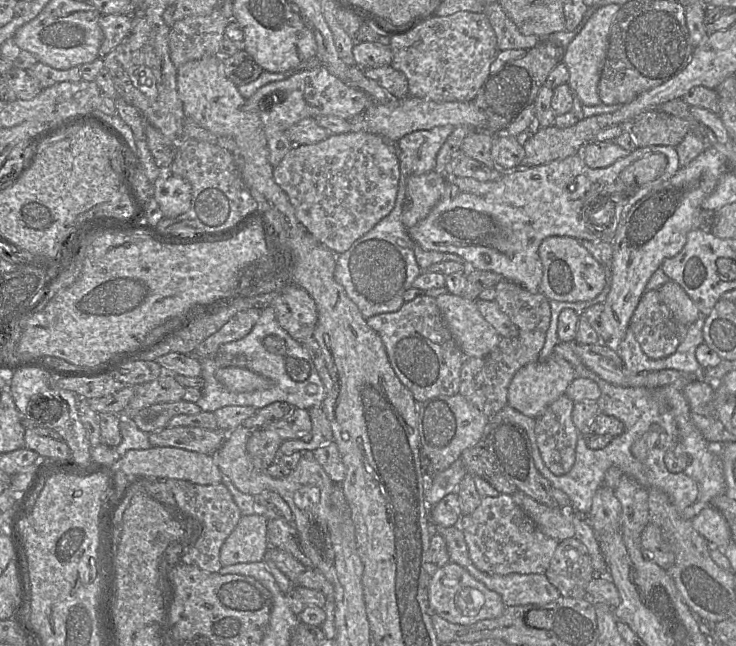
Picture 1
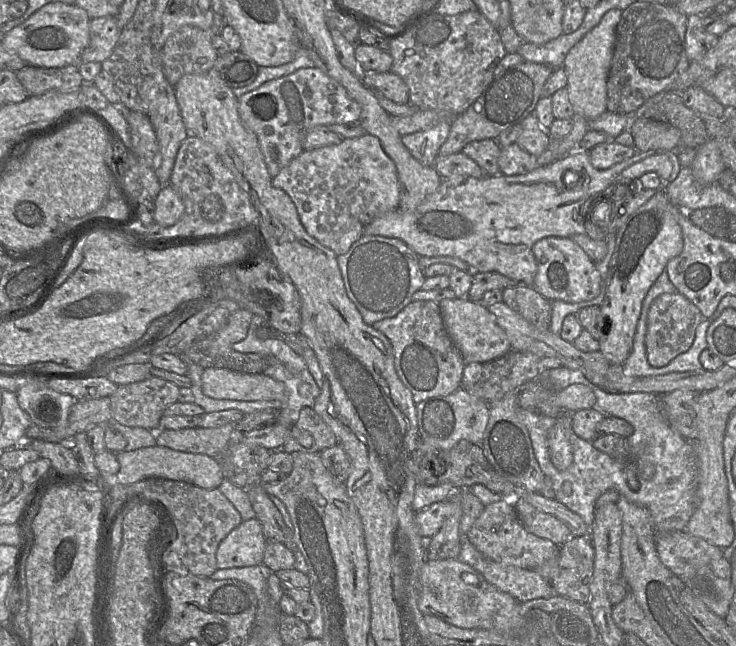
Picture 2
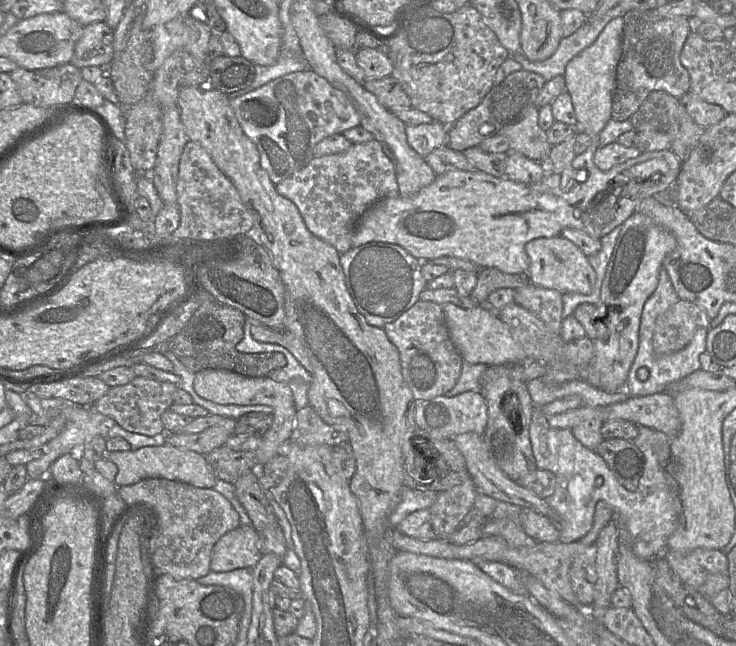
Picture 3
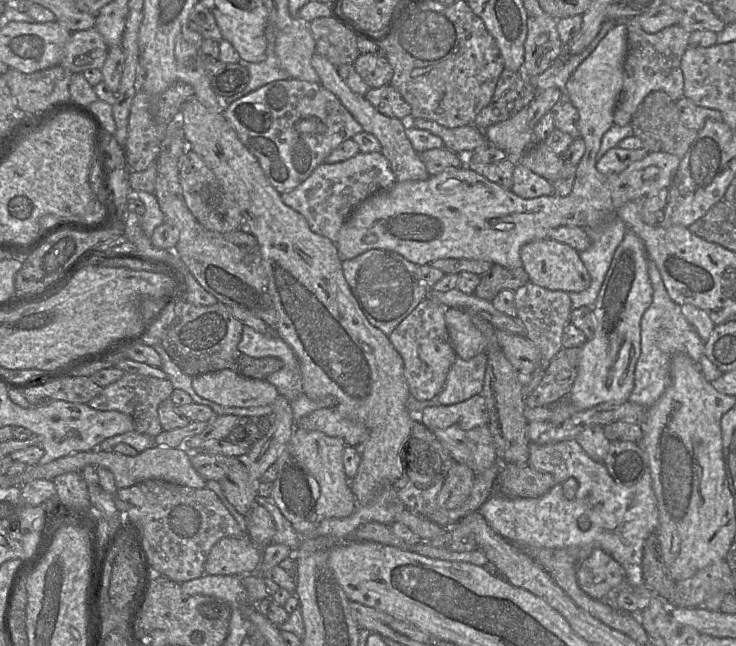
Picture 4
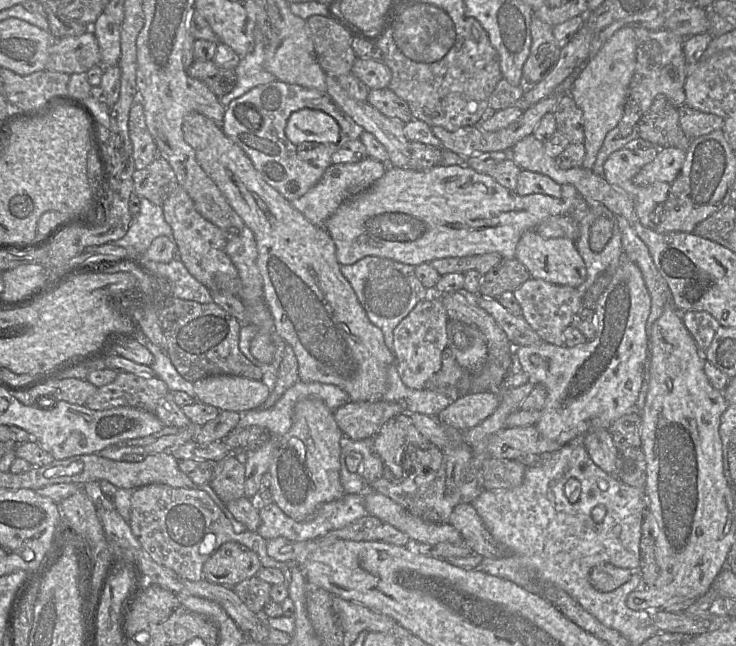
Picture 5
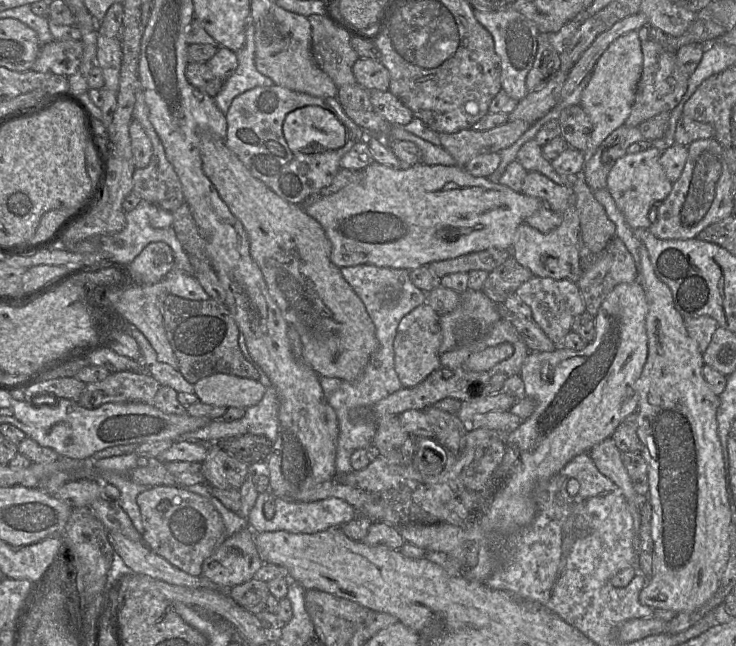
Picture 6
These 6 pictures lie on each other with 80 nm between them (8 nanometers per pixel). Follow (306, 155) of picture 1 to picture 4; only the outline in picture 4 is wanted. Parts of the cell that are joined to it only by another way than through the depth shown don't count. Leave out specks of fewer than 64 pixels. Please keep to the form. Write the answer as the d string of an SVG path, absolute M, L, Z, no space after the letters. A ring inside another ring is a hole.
M359 152L337 163L320 164L297 188L282 193L283 202L304 216L311 230L336 244L338 234L353 210L365 199L396 182L388 159L382 152Z

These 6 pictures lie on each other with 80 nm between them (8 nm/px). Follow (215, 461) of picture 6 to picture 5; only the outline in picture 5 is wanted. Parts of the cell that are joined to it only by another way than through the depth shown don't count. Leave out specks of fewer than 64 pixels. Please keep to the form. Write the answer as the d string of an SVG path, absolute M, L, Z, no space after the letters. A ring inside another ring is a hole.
M229 455L216 462L214 477L210 481L210 485L219 498L224 503L228 503L243 497L245 484L244 459Z

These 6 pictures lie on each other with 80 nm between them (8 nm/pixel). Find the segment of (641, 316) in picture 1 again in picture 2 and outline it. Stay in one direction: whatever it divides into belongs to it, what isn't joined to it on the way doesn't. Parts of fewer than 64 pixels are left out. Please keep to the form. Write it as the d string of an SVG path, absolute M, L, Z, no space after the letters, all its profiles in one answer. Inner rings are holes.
M662 294L651 304L647 318L645 346L648 362L654 367L668 364L692 345L697 326L705 319L699 308L682 294Z

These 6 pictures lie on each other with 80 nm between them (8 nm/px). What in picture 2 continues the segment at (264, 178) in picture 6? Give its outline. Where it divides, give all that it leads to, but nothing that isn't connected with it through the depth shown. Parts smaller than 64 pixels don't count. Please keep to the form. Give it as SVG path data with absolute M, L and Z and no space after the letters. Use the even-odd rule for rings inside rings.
M311 67L266 81L242 95L238 98L238 111L243 123L256 134L269 174L274 178L304 151L303 140L312 128L357 121L361 106L339 82Z

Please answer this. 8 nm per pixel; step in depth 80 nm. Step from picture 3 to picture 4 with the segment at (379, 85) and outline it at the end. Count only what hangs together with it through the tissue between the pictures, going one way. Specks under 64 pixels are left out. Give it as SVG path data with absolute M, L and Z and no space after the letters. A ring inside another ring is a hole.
M390 83L370 88L365 98L382 114L404 121L412 118L411 106Z

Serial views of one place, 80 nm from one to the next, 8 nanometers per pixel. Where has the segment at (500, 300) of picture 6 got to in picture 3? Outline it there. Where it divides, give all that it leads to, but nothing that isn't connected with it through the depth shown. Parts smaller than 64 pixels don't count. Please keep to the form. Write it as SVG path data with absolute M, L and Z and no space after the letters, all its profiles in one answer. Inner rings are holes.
M484 268L477 274L477 284L470 297L478 304L486 304L488 296L498 289L518 289L529 283L528 273L507 274L496 268Z

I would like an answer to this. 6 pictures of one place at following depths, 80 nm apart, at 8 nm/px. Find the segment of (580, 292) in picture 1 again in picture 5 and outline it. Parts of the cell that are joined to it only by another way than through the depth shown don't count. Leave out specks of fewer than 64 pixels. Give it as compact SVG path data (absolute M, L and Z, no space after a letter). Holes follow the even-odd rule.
M527 230L517 244L515 258L525 266L532 278L552 284L578 288L587 277L584 261L576 249L576 242L568 238L544 238L535 230Z

